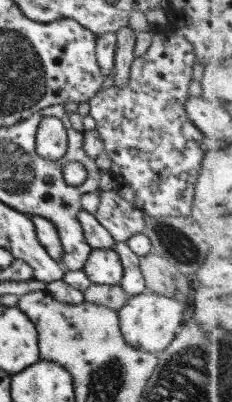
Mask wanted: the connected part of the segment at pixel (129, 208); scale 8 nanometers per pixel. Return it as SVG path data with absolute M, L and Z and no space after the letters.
M113 189L99 192L99 204L92 216L109 232L114 243L126 243L145 227L140 210L120 198Z

